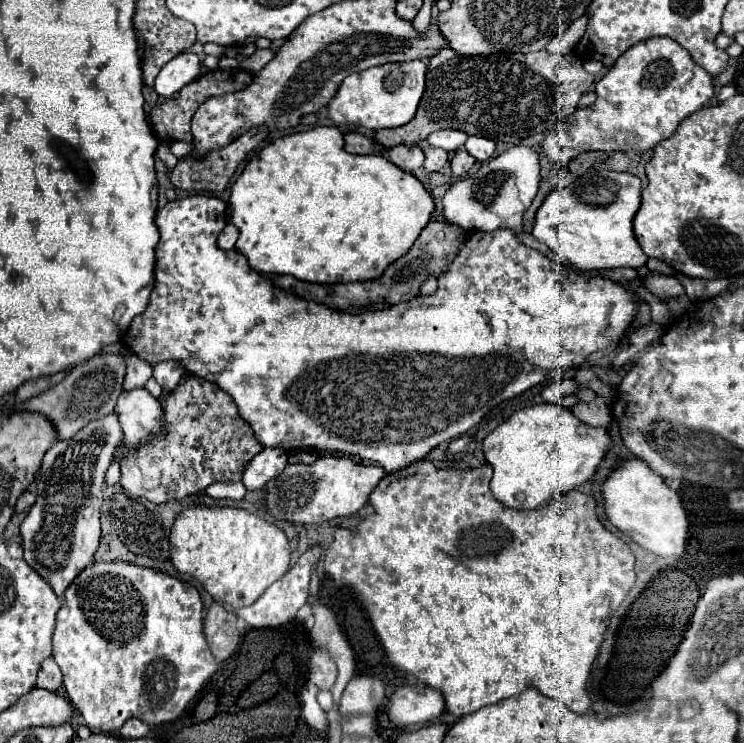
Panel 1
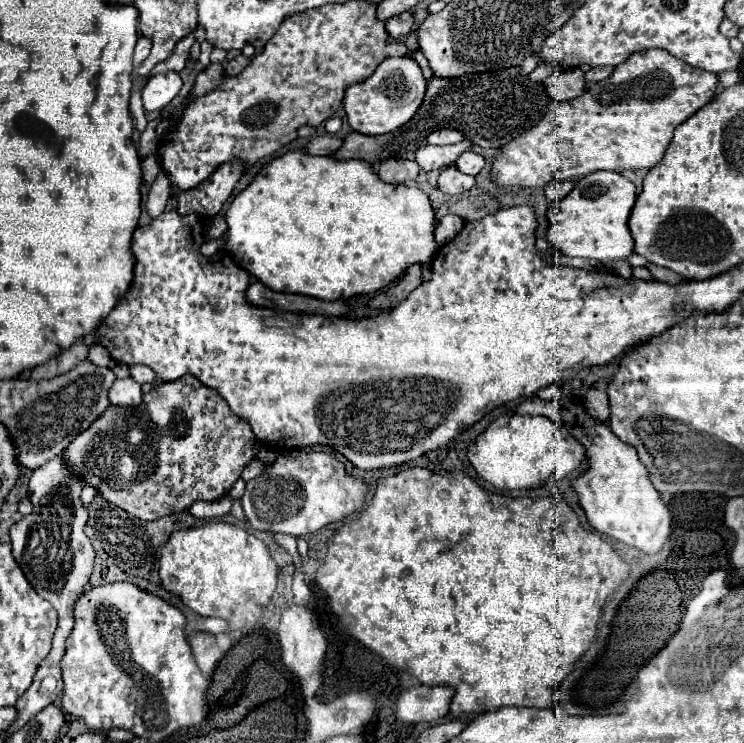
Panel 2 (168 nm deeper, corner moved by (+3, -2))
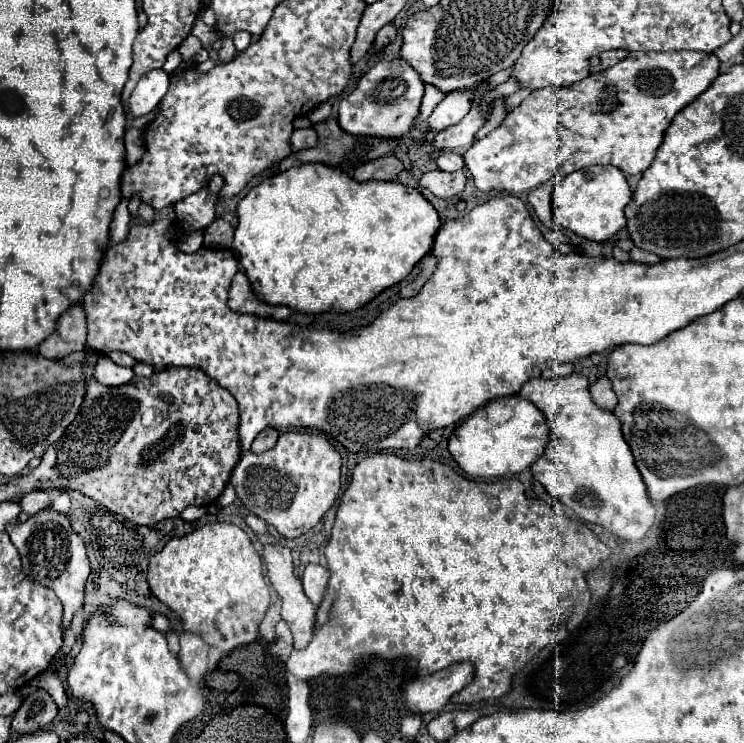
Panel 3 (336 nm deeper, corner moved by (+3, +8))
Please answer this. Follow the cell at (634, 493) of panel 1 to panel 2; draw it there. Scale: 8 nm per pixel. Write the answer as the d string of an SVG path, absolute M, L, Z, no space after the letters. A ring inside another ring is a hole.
M540 398L523 400L515 409L515 414L544 414L558 420L576 440L580 440L590 458L590 470L572 482L572 488L580 496L580 506L584 508L588 522L600 534L616 538L628 546L634 546L646 554L658 554L672 534L672 516L666 508L660 492L648 480L648 470L636 456L636 450L624 444L604 422L590 418L584 406L570 398L560 398L554 402L544 402Z

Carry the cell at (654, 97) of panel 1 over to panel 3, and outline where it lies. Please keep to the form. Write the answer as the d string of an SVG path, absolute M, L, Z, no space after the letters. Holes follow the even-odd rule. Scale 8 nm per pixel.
M682 50L682 52L634 52L630 54L628 58L624 58L622 62L618 62L616 66L612 68L606 68L598 74L590 74L588 78L572 84L572 86L564 86L564 88L540 88L540 90L534 90L528 98L522 100L522 104L518 108L514 108L508 118L504 118L502 126L492 130L490 134L486 134L482 140L476 140L464 154L464 164L470 172L470 176L474 178L474 186L482 192L490 192L490 190L500 190L500 192L508 192L508 194L522 194L522 192L528 192L528 190L534 190L538 188L540 184L548 182L550 178L554 176L568 176L570 172L576 172L576 170L582 170L582 168L588 168L592 164L612 164L616 168L622 170L624 176L636 176L636 174L642 174L654 160L656 156L656 150L658 146L662 144L664 140L664 132L666 128L670 126L672 118L684 108L688 106L694 98L698 98L712 82L714 78L720 74L718 72L720 68L720 60L714 56L714 54L706 54L706 52L690 52L690 50Z

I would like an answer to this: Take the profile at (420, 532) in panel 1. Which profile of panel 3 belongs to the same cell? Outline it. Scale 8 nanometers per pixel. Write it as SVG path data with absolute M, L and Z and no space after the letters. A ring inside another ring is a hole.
M376 454L372 458L358 462L352 472L352 484L348 484L344 498L338 506L336 522L332 528L332 538L326 546L330 584L328 584L326 596L316 614L314 636L304 650L292 650L290 658L286 660L286 668L300 680L308 682L322 674L334 676L334 678L352 674L360 664L366 664L366 660L370 660L370 658L376 658L376 660L416 658L420 662L418 664L420 676L434 674L454 662L470 660L476 666L474 680L452 698L452 704L472 704L472 702L500 698L500 696L508 694L514 672L524 668L524 664L534 654L538 654L542 648L567 640L584 621L588 613L588 606L590 606L590 592L588 592L584 574L586 574L586 570L596 568L608 556L610 556L608 546L602 544L590 528L586 528L582 522L566 518L562 512L552 510L544 500L526 498L524 486L516 478L502 478L496 482L468 480L468 478L456 474L450 466L444 466L434 460L410 462L410 460L404 460L394 454Z

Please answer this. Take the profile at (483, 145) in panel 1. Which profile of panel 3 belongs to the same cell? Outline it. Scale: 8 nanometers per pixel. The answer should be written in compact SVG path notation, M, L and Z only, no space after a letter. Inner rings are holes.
M442 152L436 160L434 160L438 170L444 172L454 172L454 170L462 170L464 168L464 158L458 152Z

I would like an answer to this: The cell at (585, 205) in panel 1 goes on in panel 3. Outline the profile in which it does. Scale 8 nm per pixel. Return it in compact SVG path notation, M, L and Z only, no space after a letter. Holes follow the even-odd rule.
M588 166L568 174L552 194L554 218L562 228L572 230L574 234L602 242L612 238L620 228L626 226L624 206L630 202L632 190L624 174L616 166Z

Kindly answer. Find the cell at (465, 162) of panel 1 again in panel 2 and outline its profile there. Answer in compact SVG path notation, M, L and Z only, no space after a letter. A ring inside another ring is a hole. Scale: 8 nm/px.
M448 166L448 168L442 170L442 174L440 174L440 178L438 178L438 188L440 188L444 194L456 196L456 194L462 194L464 190L472 188L474 182L476 182L476 180L474 180L472 176L460 172L456 166Z

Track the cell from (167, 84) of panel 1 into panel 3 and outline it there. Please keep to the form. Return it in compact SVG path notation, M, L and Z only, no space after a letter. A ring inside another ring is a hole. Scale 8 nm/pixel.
M152 70L144 74L128 100L128 112L134 118L146 116L148 112L152 112L158 106L158 102L162 100L162 96L166 94L168 80L170 76L164 70Z

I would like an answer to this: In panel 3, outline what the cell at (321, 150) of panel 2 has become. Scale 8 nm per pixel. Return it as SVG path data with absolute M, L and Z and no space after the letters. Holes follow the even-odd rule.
M304 128L304 130L294 130L290 136L290 148L292 152L304 150L304 148L312 148L316 146L316 132L312 128Z

